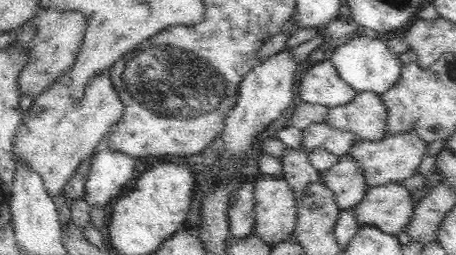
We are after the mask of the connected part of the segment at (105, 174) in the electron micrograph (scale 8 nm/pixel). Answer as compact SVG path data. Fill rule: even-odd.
M99 148L93 157L90 159L90 166L87 172L87 177L84 185L84 198L89 207L99 207L103 209L109 199L115 196L120 196L123 185L132 179L137 173L135 167L136 159L125 155L120 151L113 151L112 148Z

